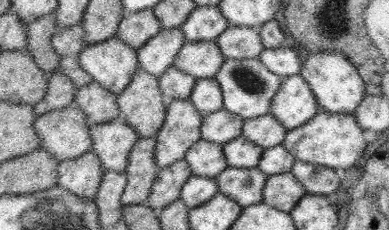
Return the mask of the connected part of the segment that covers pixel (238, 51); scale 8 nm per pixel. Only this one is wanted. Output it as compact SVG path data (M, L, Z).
M229 26L215 41L227 60L258 58L263 47L259 30Z

